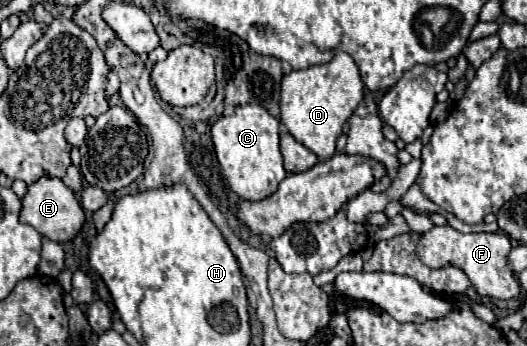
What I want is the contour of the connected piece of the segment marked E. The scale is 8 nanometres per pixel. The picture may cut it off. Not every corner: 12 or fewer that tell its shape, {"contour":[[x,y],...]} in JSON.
{"contour":[[58,177],[28,185],[20,221],[56,243],[84,223],[74,191]]}

